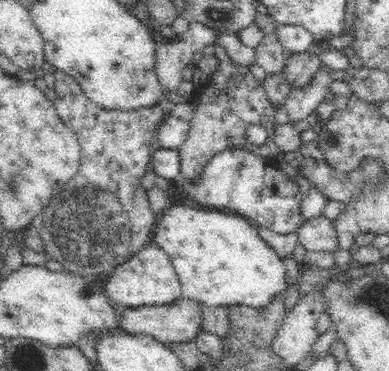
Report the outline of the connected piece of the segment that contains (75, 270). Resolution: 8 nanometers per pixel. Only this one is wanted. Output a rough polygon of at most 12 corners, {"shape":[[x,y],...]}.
{"shape":[[62,71],[52,101],[79,173],[36,225],[100,282],[149,241],[141,178],[158,105],[115,111]]}

